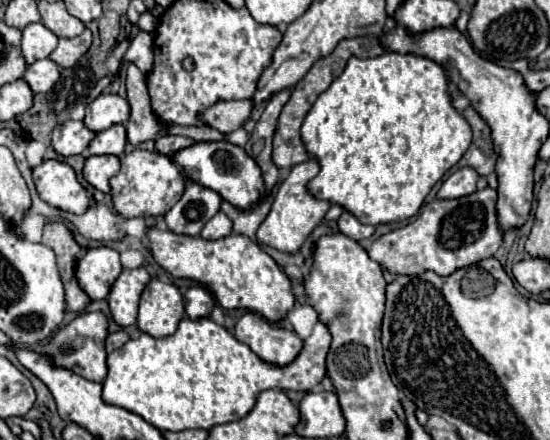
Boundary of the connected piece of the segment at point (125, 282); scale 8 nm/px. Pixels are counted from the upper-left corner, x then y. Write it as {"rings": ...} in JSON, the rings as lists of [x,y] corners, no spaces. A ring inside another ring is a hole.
{"rings":[[[145,267],[121,271],[121,275],[117,277],[117,281],[111,287],[113,301],[111,301],[111,293],[107,297],[113,321],[117,325],[127,327],[127,325],[133,325],[137,321],[137,303],[139,303],[139,297],[143,293],[145,285],[149,283],[149,279],[151,277],[145,271]]]}

